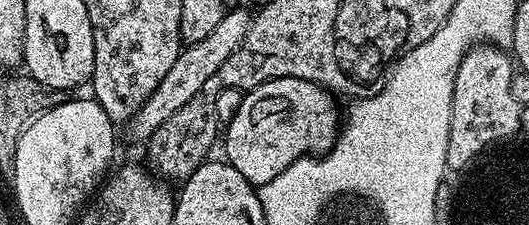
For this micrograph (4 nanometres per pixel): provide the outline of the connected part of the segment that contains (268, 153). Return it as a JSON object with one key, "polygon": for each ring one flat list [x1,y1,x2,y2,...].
{"polygon":[[299,78,268,80,255,90,245,91,240,108,224,126,225,161,229,162,232,168,236,168,236,172,240,172,244,180,248,180,257,188,268,184,268,180,276,180,276,176,280,176,280,172,284,172,284,168,288,168,296,160,329,152,338,141,340,133,337,101,339,102,339,99,325,86]]}

